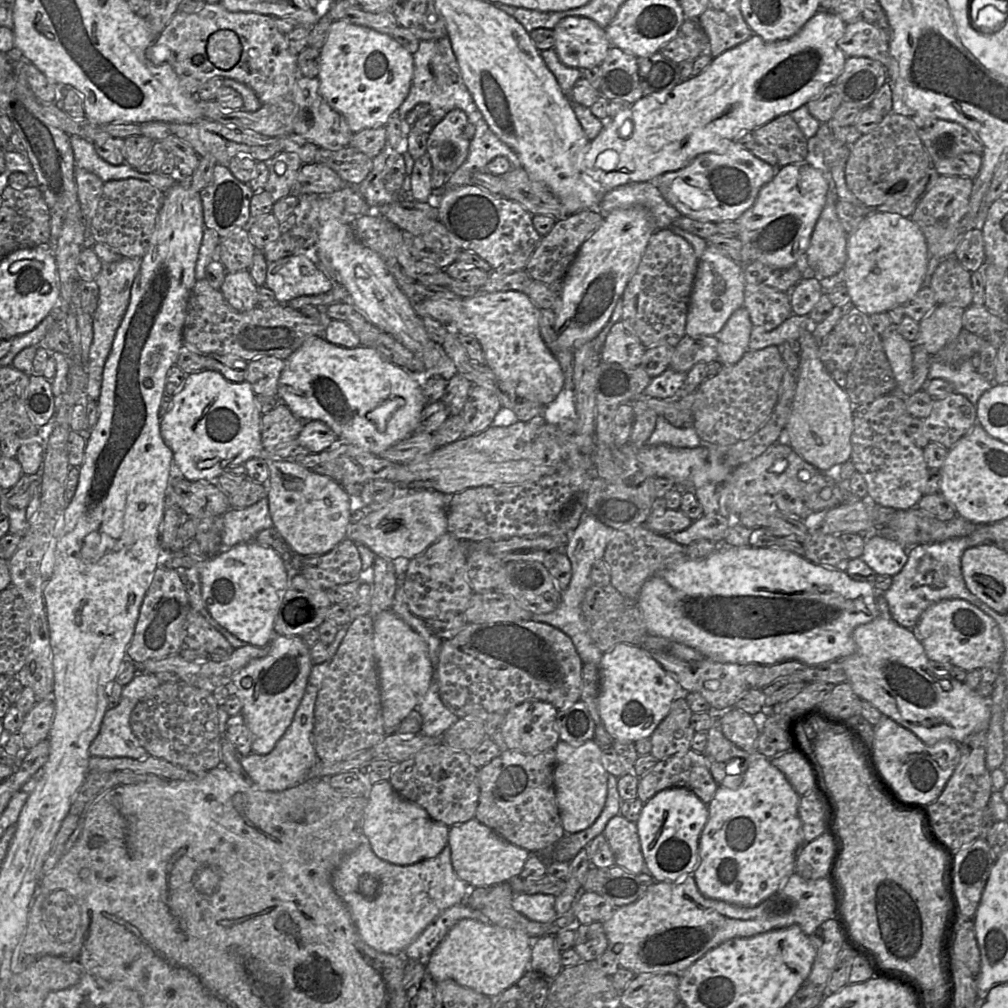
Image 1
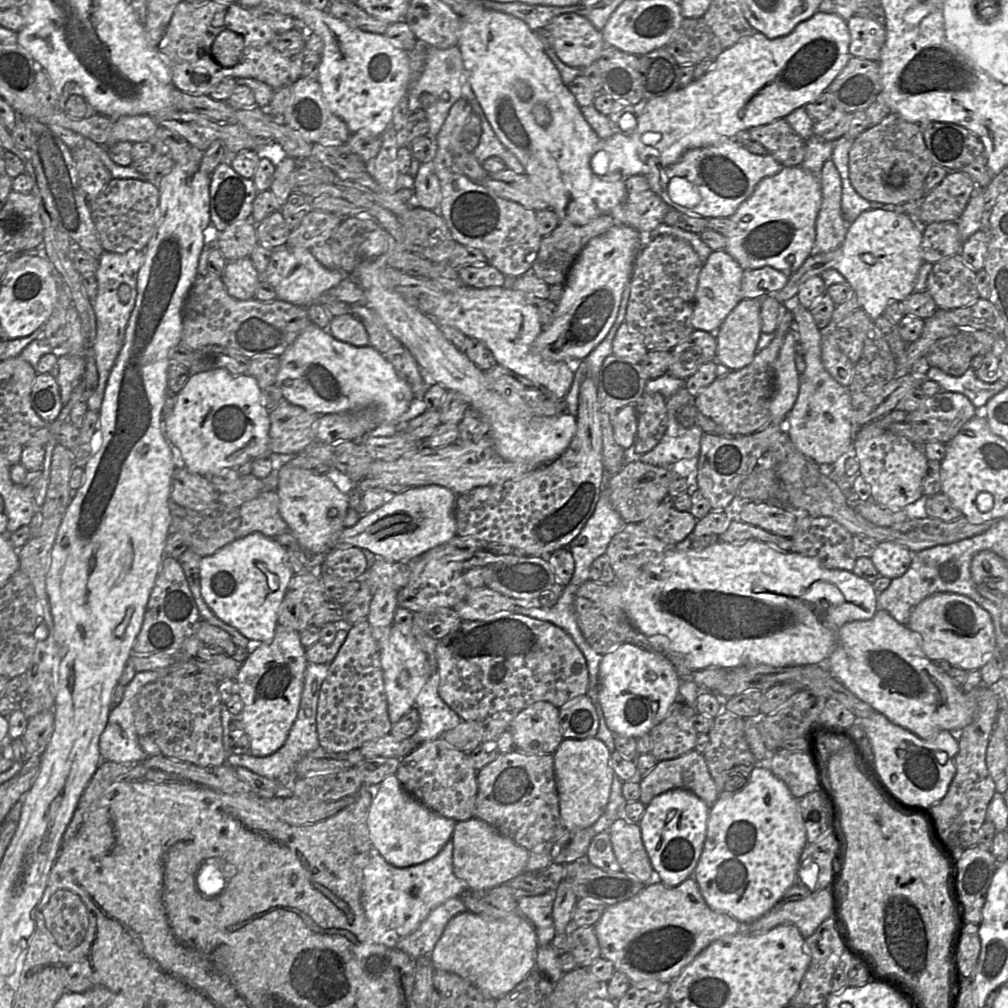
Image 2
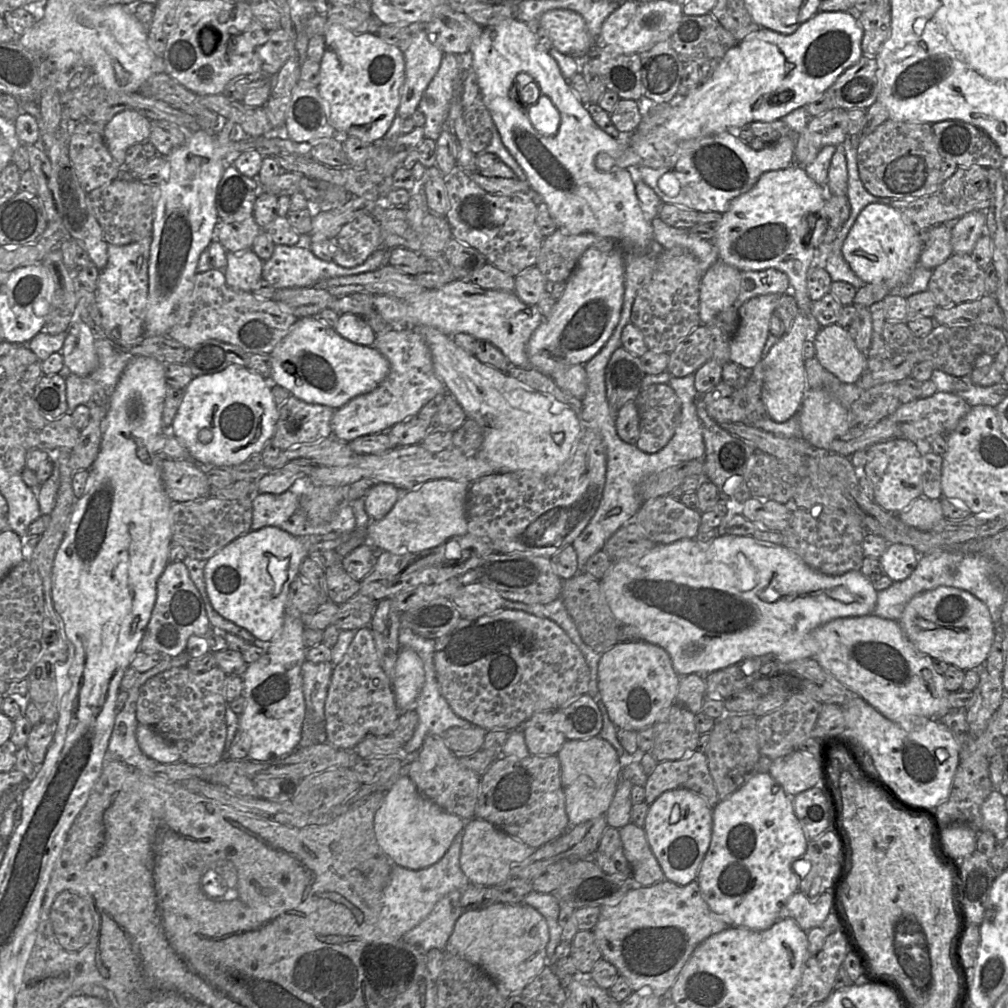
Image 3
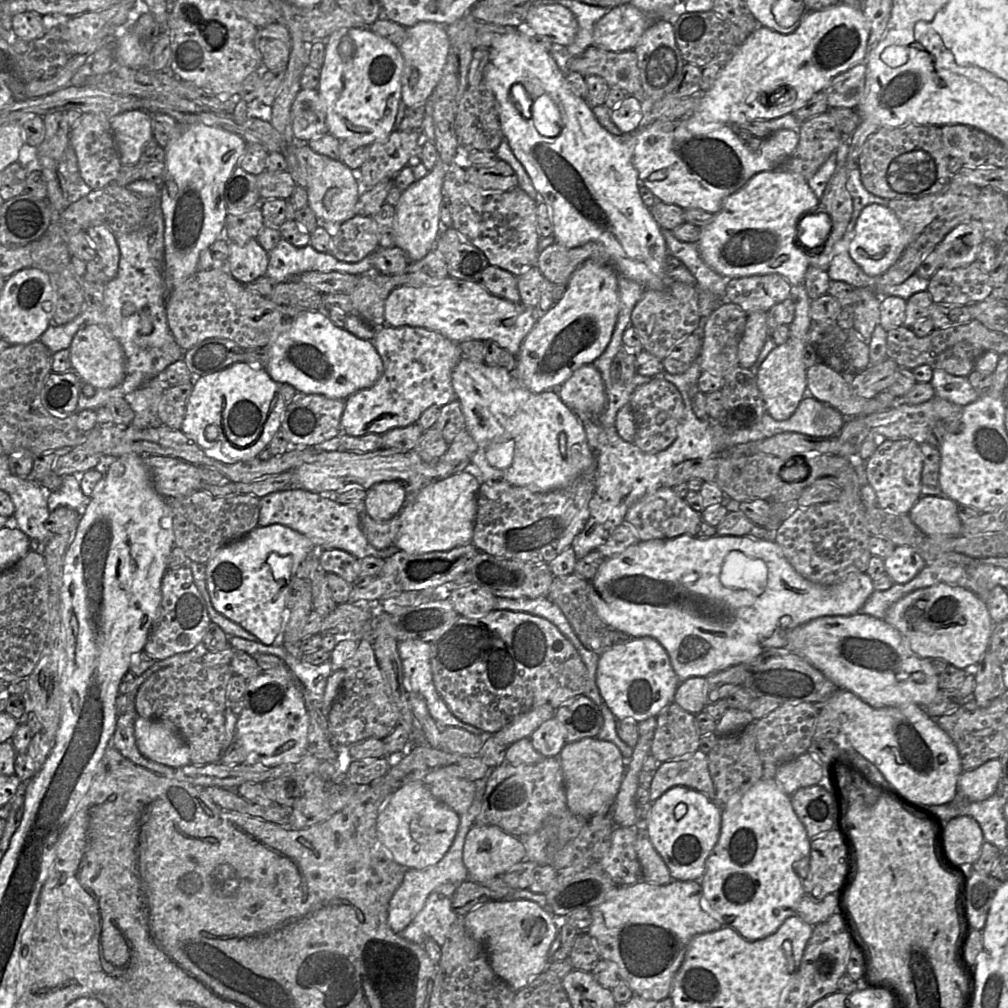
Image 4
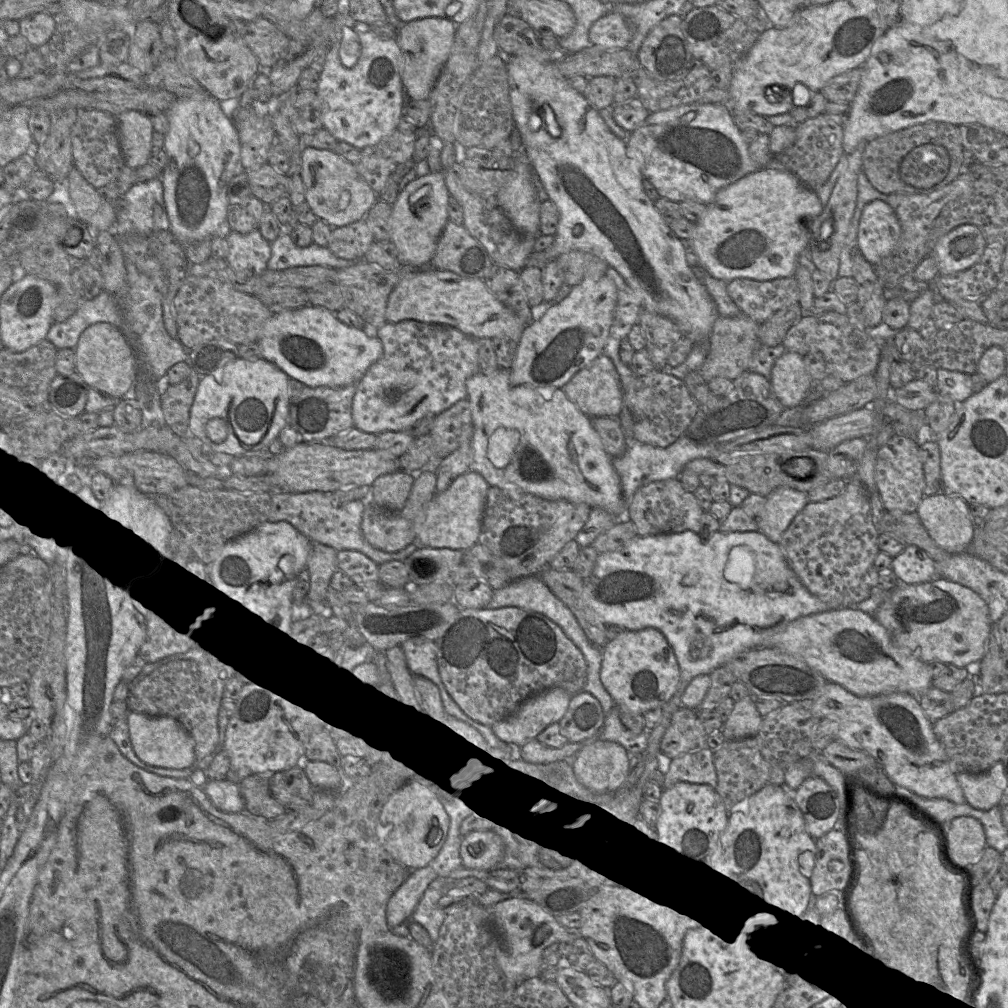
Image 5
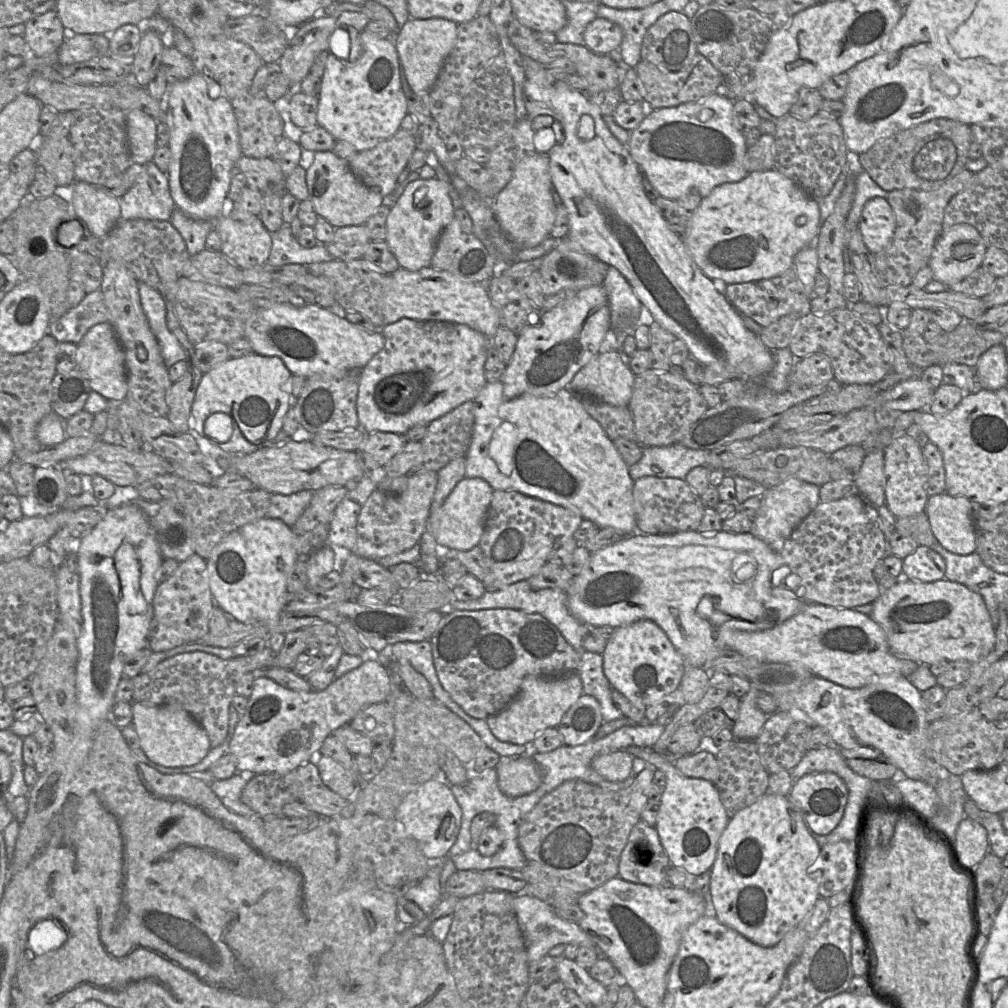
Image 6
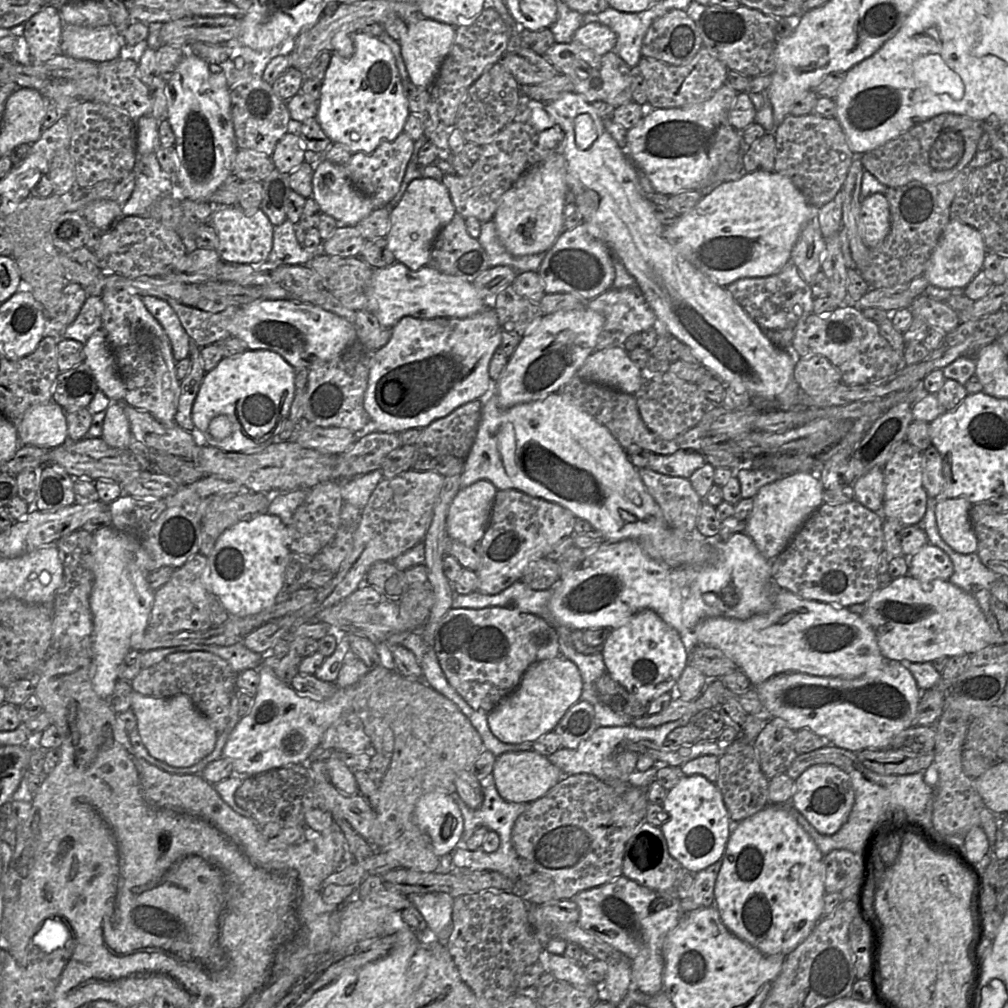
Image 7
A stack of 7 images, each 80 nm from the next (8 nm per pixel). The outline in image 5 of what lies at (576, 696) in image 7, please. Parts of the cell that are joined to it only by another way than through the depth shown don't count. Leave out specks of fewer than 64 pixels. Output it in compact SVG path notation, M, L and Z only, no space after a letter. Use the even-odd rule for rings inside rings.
M550 688L526 699L508 717L489 725L489 731L506 744L522 745L535 739L548 725L558 723L572 695L562 688Z

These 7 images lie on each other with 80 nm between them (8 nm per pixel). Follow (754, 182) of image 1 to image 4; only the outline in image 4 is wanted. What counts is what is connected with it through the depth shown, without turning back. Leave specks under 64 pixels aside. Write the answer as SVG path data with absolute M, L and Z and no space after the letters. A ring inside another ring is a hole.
M692 114L676 120L655 121L638 128L633 164L638 171L639 183L649 188L660 201L676 204L684 210L696 208L717 214L722 209L724 200L742 188L754 175L778 169L793 154L798 142L797 131L780 129L764 139L758 151L751 151L731 125L697 121Z

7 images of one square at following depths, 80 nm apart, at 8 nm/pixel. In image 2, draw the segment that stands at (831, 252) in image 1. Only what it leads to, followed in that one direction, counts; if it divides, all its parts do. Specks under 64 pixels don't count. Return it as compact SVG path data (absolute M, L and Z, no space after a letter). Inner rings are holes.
M825 162L820 174L822 205L816 219L816 237L812 255L838 249L845 240L848 225L842 213L842 183L834 162Z

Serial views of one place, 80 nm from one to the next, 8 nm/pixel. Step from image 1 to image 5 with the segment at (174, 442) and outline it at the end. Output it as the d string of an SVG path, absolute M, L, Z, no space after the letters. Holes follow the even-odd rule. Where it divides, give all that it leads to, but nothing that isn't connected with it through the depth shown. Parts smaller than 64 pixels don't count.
M237 357L227 362L221 368L216 369L214 372L204 375L200 378L198 386L195 391L194 399L189 410L188 426L190 432L197 437L201 442L208 445L213 451L231 455L242 455L248 451L259 450L268 445L272 440L278 437L282 428L288 424L288 412L290 399L288 396L288 381L290 377L277 367L272 362L263 358L257 360L248 360L242 357Z

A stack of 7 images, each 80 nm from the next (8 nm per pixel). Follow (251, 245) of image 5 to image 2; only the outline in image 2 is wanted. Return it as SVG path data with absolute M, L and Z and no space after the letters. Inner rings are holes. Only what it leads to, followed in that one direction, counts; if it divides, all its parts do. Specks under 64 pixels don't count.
M250 257L227 261L221 276L230 296L238 300L250 300L262 276L255 269Z

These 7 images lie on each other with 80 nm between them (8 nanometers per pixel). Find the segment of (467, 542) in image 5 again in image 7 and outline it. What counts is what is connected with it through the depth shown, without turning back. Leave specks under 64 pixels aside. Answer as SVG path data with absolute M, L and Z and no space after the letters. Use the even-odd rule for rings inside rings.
M479 480L461 488L447 512L448 537L466 546L480 542L485 534L497 491L488 480Z

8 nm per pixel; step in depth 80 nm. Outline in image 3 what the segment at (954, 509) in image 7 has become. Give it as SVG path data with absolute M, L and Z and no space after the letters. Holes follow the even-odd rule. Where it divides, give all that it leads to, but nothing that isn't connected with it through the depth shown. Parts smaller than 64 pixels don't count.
M925 496L917 498L898 516L903 523L921 531L931 531L935 524L944 519L940 499Z

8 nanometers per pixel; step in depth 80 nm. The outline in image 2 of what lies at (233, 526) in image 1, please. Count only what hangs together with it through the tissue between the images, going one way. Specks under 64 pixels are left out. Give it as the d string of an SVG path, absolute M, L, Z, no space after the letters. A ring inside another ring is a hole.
M263 491L255 499L239 507L241 524L236 539L260 532L275 537L289 532L287 523L279 512L279 496L276 491Z

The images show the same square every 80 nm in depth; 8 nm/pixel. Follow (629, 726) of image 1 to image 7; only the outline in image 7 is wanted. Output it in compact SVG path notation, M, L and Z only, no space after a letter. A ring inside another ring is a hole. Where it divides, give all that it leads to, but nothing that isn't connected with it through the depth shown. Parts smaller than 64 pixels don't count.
M645 609L612 629L603 644L606 672L640 701L650 702L675 689L689 663L689 651L680 634L655 611Z

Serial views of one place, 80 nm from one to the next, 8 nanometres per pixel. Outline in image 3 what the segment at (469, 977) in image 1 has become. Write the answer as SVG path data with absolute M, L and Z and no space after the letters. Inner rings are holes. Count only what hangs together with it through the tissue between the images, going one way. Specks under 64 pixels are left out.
M495 903L482 909L463 911L455 923L444 951L480 967L496 982L500 993L507 999L519 993L548 966L548 942L547 922L535 908L524 903Z

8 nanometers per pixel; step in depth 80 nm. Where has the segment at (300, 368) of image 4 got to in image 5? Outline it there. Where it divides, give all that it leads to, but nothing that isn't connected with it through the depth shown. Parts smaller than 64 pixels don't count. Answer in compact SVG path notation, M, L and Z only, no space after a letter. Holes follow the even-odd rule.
M312 305L273 313L261 330L258 344L263 359L275 364L290 378L309 387L357 384L368 368L383 354L382 343L377 337L369 337L362 329L342 323L335 312Z

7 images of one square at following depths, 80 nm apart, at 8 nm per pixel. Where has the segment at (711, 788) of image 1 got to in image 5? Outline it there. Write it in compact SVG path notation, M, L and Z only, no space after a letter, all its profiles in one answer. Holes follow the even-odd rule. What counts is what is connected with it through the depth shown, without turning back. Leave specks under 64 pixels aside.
M705 747L671 759L668 771L664 775L663 789L670 788L678 782L705 784L715 789L717 774L713 751Z

